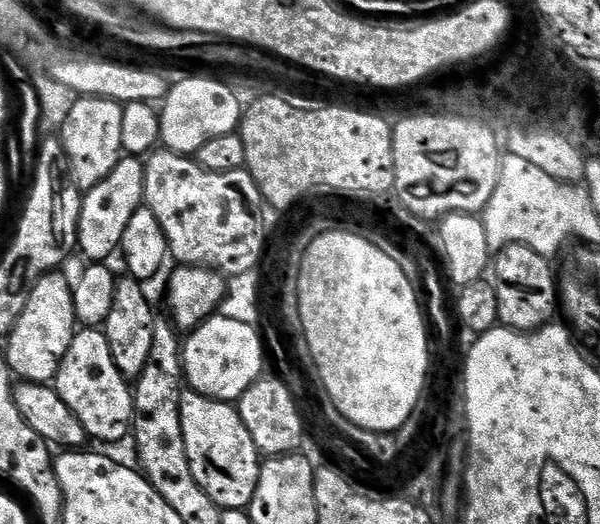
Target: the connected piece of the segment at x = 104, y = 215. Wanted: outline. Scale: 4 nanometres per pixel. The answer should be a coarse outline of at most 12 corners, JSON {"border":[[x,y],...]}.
{"border":[[125,155],[80,203],[88,262],[116,256],[144,208],[144,162]]}

